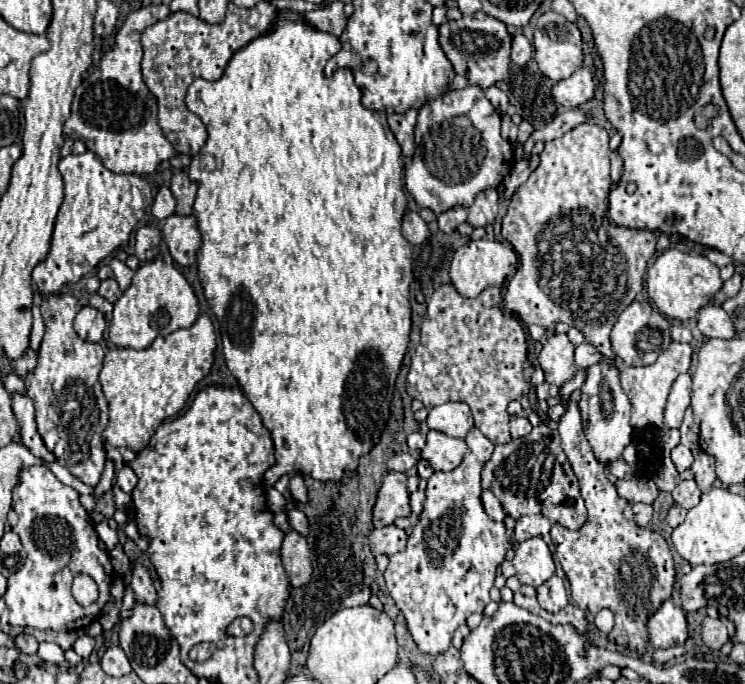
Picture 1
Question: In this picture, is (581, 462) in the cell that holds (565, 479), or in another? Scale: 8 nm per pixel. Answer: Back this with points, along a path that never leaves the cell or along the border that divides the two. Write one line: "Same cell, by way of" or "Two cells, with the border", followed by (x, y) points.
Two cells, with the border (587, 513), (578, 477), (574, 474), (572, 465), (562, 448), (561, 436), (558, 431)

